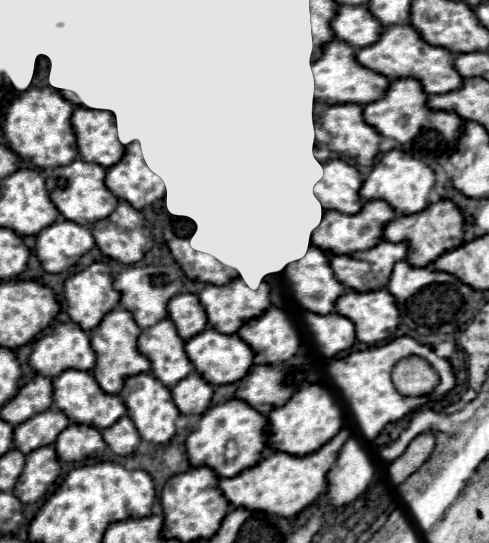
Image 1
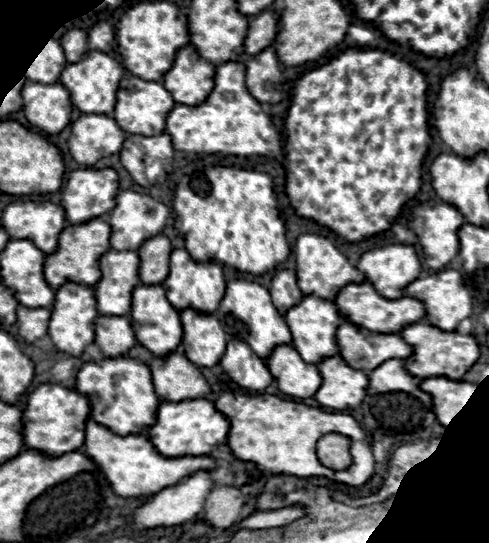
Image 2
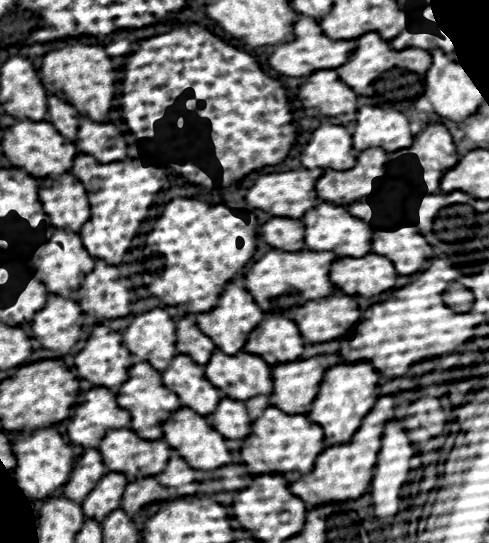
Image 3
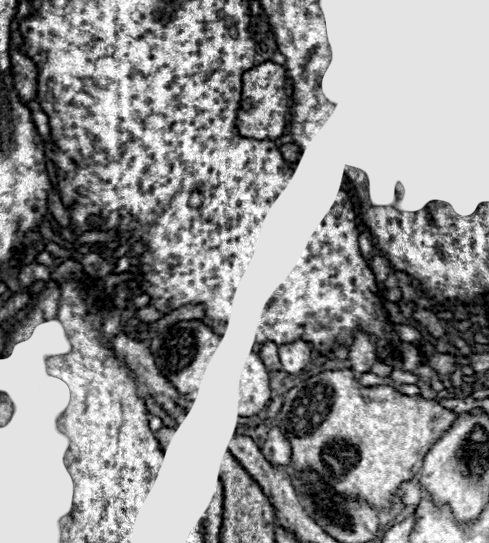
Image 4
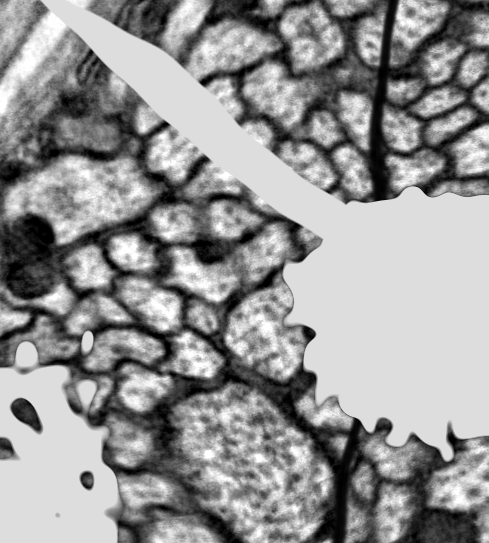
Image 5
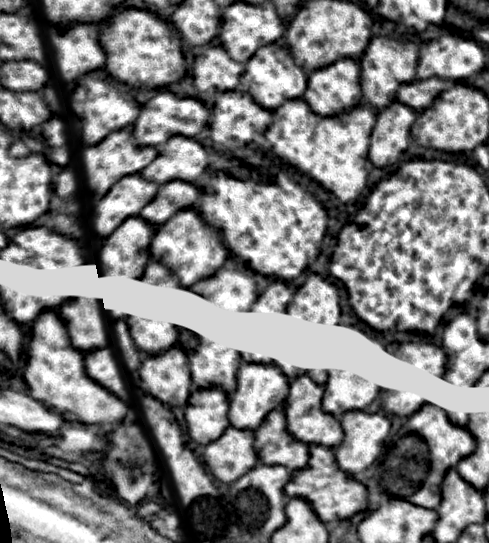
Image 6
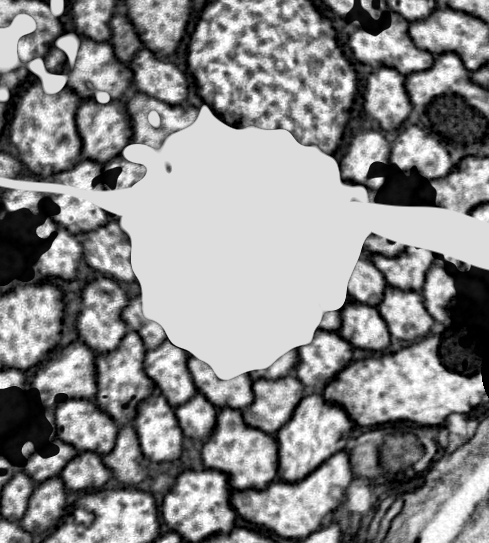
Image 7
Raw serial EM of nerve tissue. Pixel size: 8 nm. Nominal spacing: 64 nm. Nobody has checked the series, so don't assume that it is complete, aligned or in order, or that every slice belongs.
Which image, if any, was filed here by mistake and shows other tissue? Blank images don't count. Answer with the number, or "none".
4

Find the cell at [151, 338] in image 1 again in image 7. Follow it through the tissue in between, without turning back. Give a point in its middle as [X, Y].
[167, 364]

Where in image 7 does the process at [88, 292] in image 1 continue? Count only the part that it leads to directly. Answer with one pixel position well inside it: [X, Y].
[101, 324]

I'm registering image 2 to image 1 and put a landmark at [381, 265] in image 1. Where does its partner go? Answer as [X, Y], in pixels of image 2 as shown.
[375, 352]

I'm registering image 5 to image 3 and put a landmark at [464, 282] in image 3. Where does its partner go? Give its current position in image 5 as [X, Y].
[44, 218]

